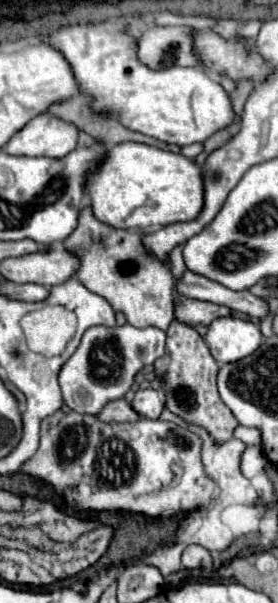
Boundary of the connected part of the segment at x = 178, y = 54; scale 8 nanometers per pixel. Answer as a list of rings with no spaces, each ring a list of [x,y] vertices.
[[[153,27],[147,29],[139,41],[137,47],[137,59],[147,65],[149,69],[165,69],[165,67],[193,67],[197,65],[197,57],[193,53],[193,43],[191,43],[191,27]]]

